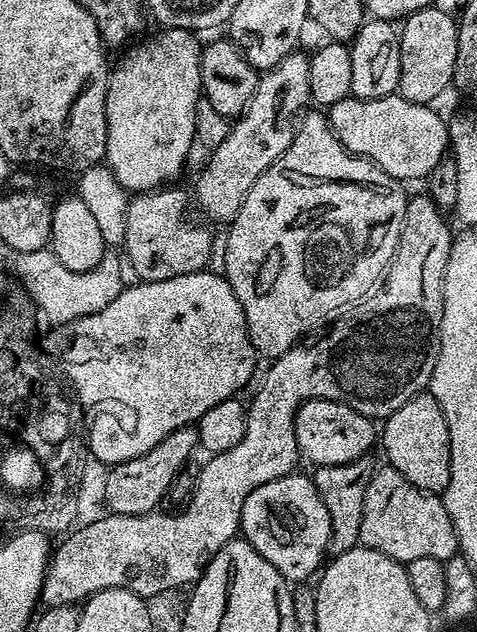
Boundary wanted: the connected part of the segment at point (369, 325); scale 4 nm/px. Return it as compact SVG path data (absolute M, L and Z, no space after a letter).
M421 194L409 195L408 205L406 206L406 218L402 222L402 230L398 238L398 246L396 253L392 255L392 262L388 265L388 271L383 277L382 283L371 294L364 297L355 306L349 307L347 311L339 317L340 321L329 330L325 336L317 338L313 344L309 342L301 342L295 344L286 354L275 357L271 361L272 364L268 368L268 373L264 376L264 381L260 384L260 389L256 392L252 404L247 405L248 425L246 426L246 434L242 438L242 442L238 442L238 446L231 447L225 452L217 452L211 457L212 460L204 469L199 469L196 477L196 488L179 510L181 512L164 512L165 510L153 510L146 514L138 514L131 516L130 514L105 514L100 520L91 522L91 524L81 527L79 530L73 530L68 537L60 544L60 549L51 553L48 562L48 571L44 574L44 585L40 591L41 601L47 607L62 606L63 604L77 605L88 599L94 592L105 592L107 588L126 588L129 592L136 593L141 598L147 598L154 594L162 594L162 590L167 588L181 589L184 584L191 585L199 580L204 565L208 563L210 557L218 550L222 550L222 546L229 544L231 540L237 539L240 532L240 519L242 518L242 506L246 502L246 498L250 498L250 494L254 490L258 490L258 486L262 486L266 482L274 482L280 476L289 475L293 471L292 468L298 461L298 449L296 446L296 412L305 404L307 400L337 400L346 406L350 406L354 410L358 410L358 414L370 416L373 418L386 418L394 410L398 410L398 406L402 406L406 402L410 402L410 398L420 395L429 387L432 371L434 370L434 362L436 355L440 349L440 315L444 309L444 275L446 274L446 266L450 258L450 250L454 239L454 232L448 229L448 224L444 221L445 213L439 206L432 201L431 196Z

